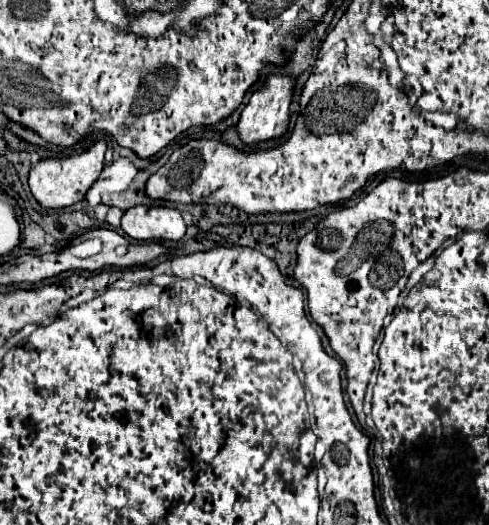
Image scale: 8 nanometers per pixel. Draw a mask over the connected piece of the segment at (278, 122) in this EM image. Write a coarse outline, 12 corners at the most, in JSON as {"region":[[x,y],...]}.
{"region":[[272,73],[250,97],[242,141],[280,137],[290,119],[294,77]]}

